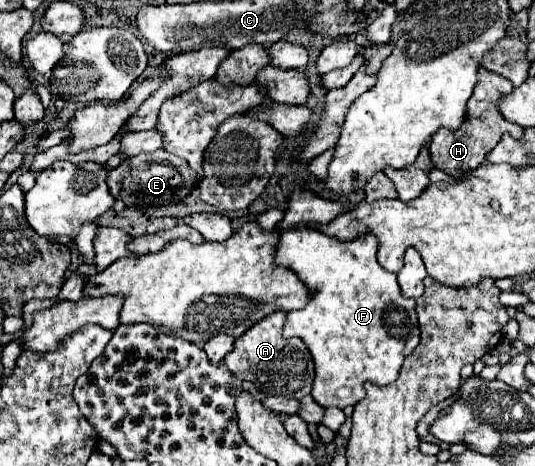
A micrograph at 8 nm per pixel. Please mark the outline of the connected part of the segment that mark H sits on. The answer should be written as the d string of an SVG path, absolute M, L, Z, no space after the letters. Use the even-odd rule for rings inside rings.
M486 68L478 70L478 82L474 86L472 98L468 100L468 114L466 114L462 126L458 126L456 130L436 130L436 134L432 134L430 154L432 154L432 162L440 170L450 174L452 178L462 178L466 172L478 168L486 160L488 152L494 148L494 144L500 140L500 136L508 133L507 128L512 123L500 114L498 104L496 104L498 98L510 90L512 90L512 82L506 80L504 76L488 72ZM492 132L500 132L500 134L496 138L492 138Z

